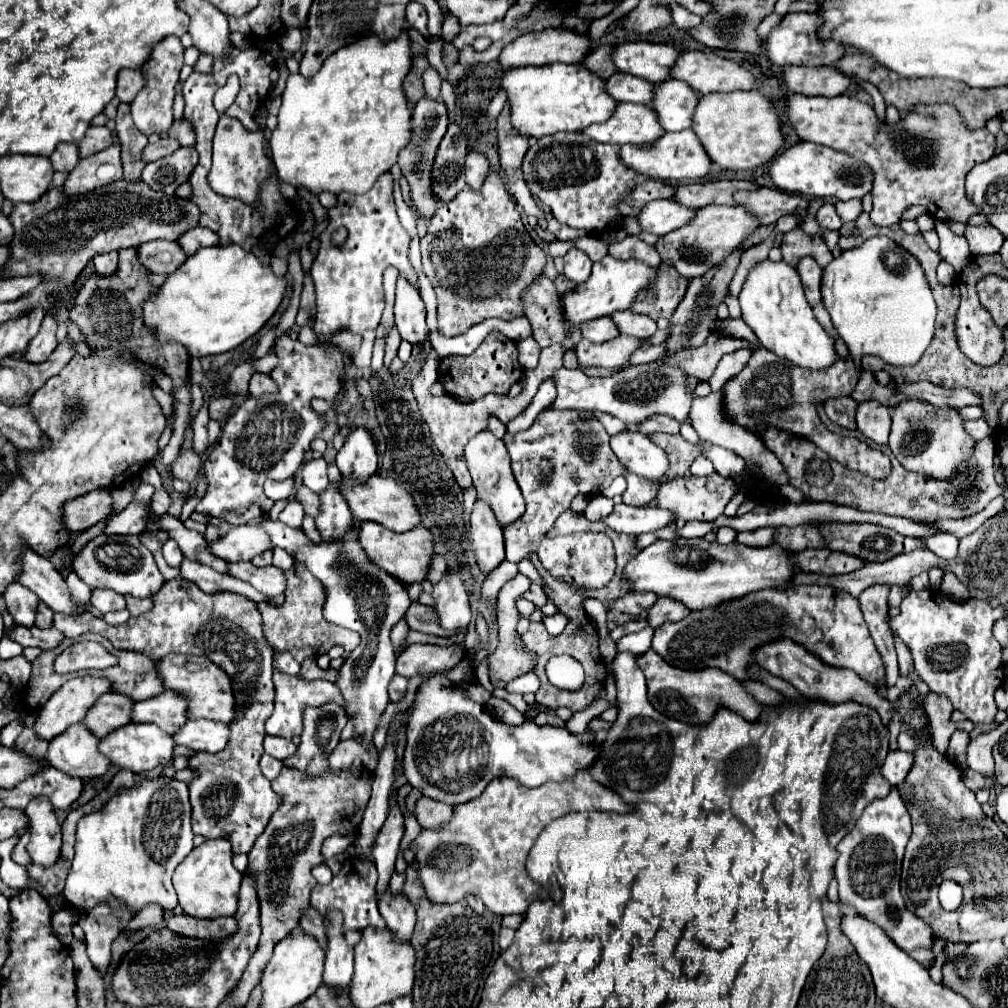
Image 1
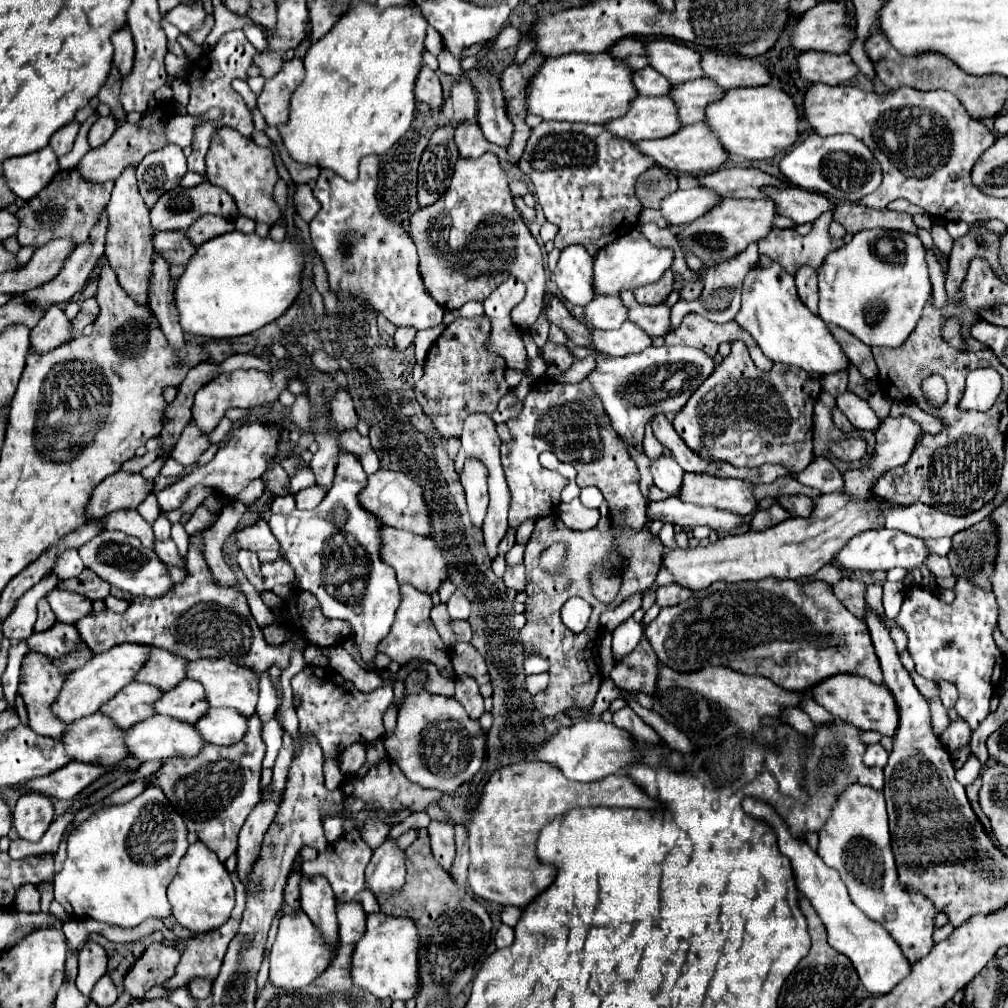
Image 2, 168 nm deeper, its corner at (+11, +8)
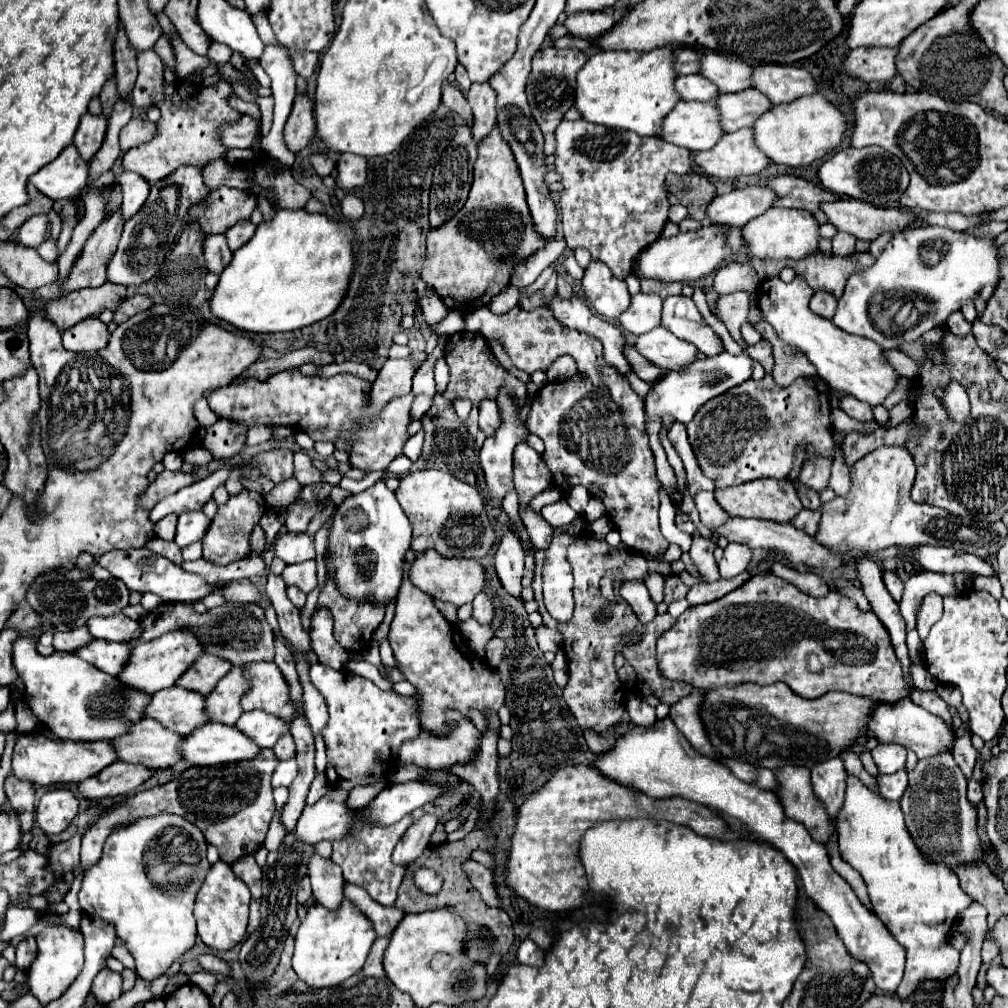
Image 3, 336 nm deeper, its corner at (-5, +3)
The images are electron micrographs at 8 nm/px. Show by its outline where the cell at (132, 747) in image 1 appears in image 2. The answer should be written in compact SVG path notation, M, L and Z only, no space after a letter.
M152 715L152 717L128 727L124 731L124 743L128 747L128 753L134 759L138 759L140 763L152 761L152 759L168 759L168 757L194 757L200 751L200 745L204 745L204 741L196 733L194 725L182 723L172 717L164 717L164 715Z

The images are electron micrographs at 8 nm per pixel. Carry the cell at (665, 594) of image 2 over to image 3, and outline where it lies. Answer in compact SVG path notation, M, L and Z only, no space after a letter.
M742 572L730 580L724 580L724 578L718 578L716 582L700 582L700 584L694 584L686 596L686 600L690 602L690 606L698 606L698 604L706 604L706 602L714 602L722 596L726 596L728 592L740 588L744 582L748 582L752 578L750 572Z

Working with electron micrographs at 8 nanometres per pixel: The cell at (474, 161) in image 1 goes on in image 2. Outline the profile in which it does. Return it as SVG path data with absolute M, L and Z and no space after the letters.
M460 123L456 127L456 139L454 141L456 141L456 147L458 147L462 159L478 159L486 151L492 151L502 159L508 155L508 153L504 153L502 147L488 143L486 137L482 135L480 127L472 125L472 123Z

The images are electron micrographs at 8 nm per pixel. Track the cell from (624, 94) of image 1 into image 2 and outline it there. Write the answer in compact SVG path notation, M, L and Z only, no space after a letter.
M644 67L632 73L632 83L640 95L668 95L670 81L660 77L652 67Z

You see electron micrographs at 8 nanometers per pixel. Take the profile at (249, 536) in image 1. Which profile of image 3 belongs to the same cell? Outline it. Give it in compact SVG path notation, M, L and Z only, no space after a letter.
M280 534L280 538L274 542L274 552L286 564L298 564L316 558L314 540L308 534Z

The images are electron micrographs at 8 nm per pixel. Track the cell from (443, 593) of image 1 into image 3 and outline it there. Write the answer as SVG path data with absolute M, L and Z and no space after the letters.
M480 592L476 598L474 598L474 618L480 622L480 624L490 624L492 618L494 618L494 612L496 612L496 606L494 606L494 600L486 594L486 592Z

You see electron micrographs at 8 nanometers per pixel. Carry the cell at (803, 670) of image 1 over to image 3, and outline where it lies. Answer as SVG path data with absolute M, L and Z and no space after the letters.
M902 698L898 704L878 704L872 718L868 720L868 728L878 738L878 742L900 744L916 752L918 758L930 758L942 752L952 752L954 740L956 740L954 730L942 718L932 716L924 708L910 702L910 698Z

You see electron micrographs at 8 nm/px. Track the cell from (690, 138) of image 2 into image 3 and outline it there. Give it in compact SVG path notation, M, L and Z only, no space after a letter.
M744 128L744 130L738 130L738 132L732 132L732 134L724 134L724 138L720 138L720 142L712 148L712 150L706 150L706 152L700 152L692 156L694 164L698 164L706 174L714 176L714 178L738 178L738 176L750 176L750 174L760 174L768 164L770 164L770 158L758 150L758 146L754 144L754 134L752 134L752 128Z

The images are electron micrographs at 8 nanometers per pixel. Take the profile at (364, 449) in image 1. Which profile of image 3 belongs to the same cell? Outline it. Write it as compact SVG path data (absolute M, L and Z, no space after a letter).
M380 480L362 494L350 496L336 510L330 530L332 560L336 566L336 582L342 594L350 598L370 598L376 604L386 606L390 598L398 594L404 554L410 548L412 528L396 502L394 492Z

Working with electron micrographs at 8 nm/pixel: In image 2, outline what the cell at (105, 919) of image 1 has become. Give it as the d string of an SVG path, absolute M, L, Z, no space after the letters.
M86 941L86 945L78 951L78 979L76 985L84 997L90 997L94 983L106 973L106 951L96 941Z

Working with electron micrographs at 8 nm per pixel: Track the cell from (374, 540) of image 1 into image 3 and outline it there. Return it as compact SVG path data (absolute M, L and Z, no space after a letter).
M428 550L424 554L418 554L416 562L412 564L412 582L430 594L436 600L450 602L454 606L462 606L474 600L476 594L484 588L484 570L478 560L466 560L466 558L444 558L436 554L436 550Z

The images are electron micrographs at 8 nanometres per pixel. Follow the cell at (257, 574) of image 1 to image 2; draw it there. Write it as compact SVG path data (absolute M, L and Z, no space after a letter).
M282 557L278 561L274 561L274 563L262 563L260 571L262 571L262 577L264 577L264 589L268 589L268 591L272 587L276 587L276 585L290 585L290 583L294 583L292 567Z

